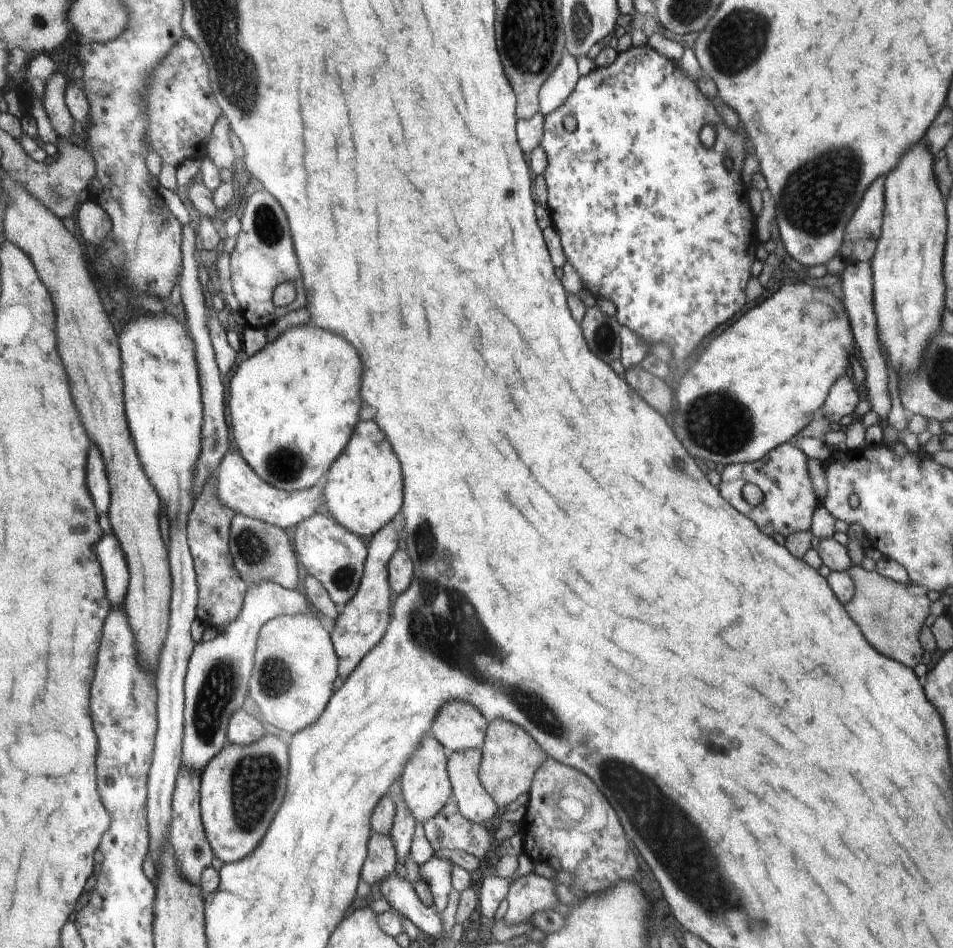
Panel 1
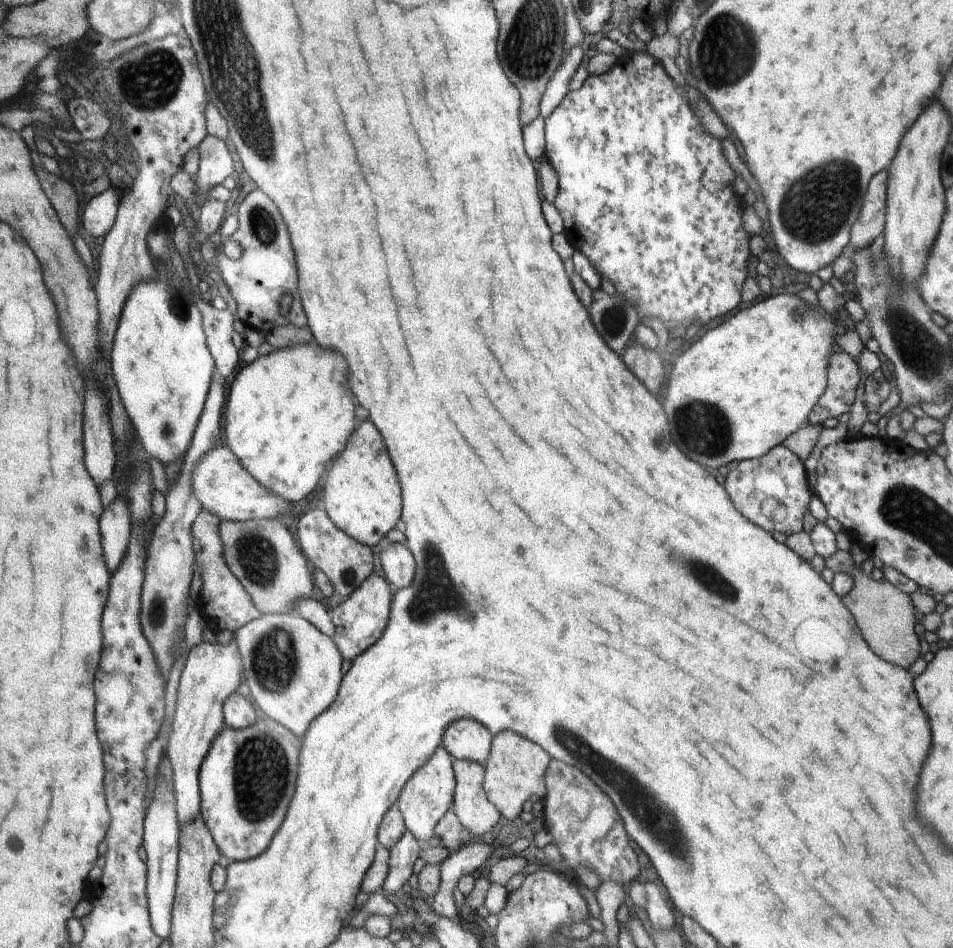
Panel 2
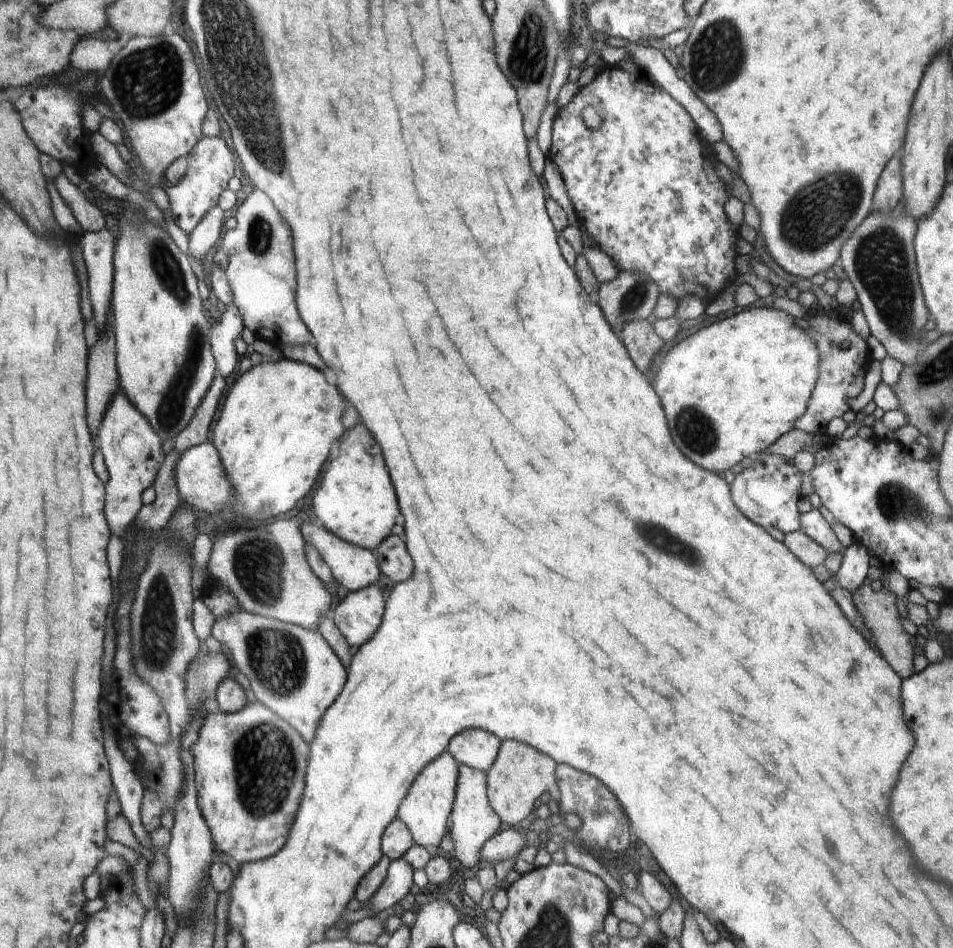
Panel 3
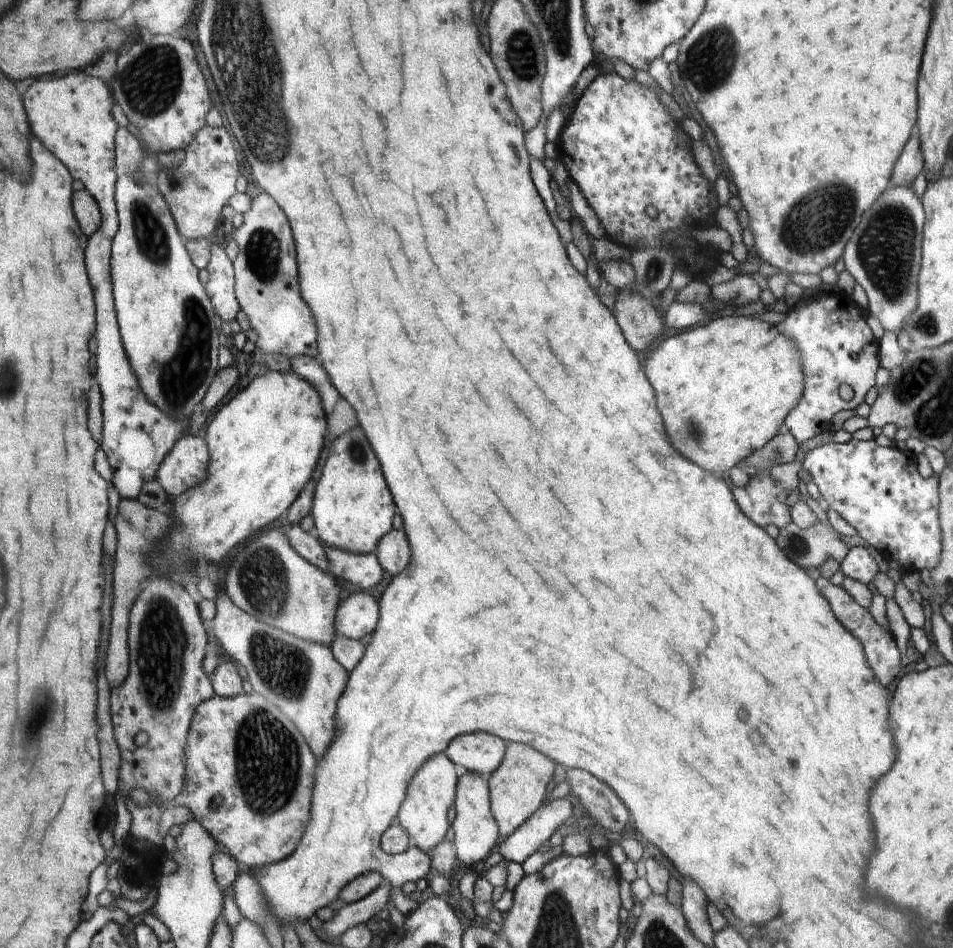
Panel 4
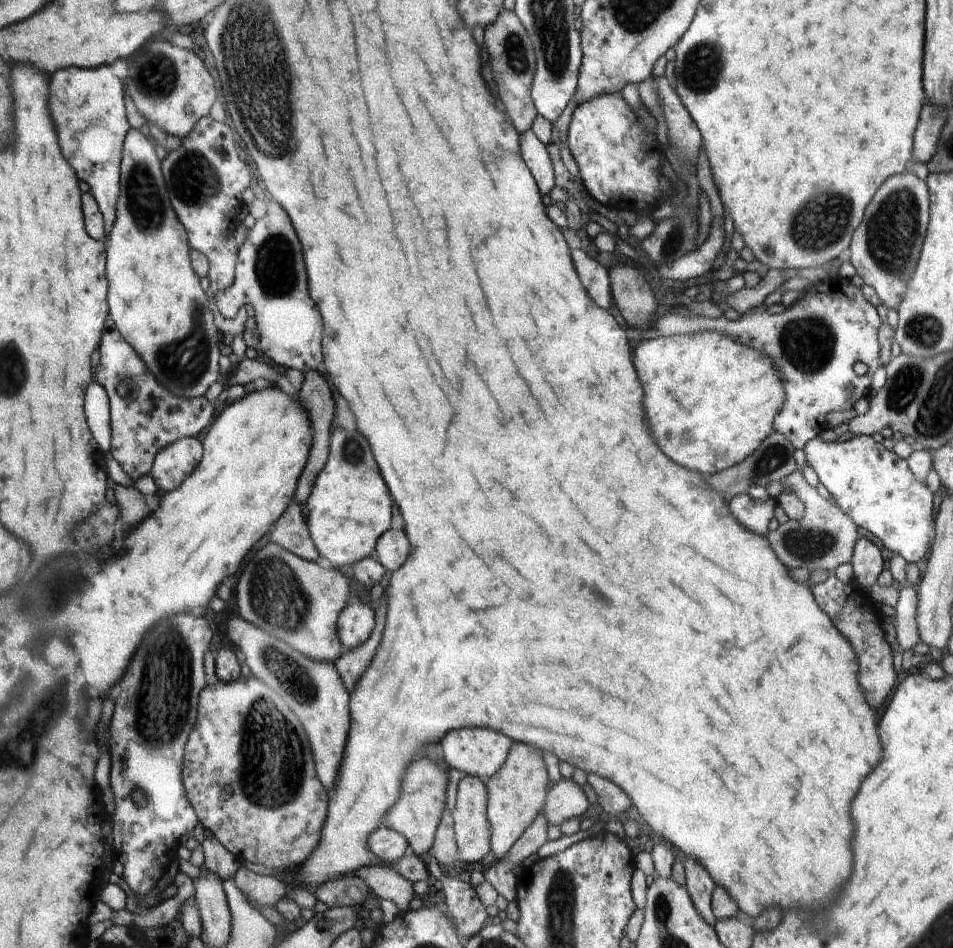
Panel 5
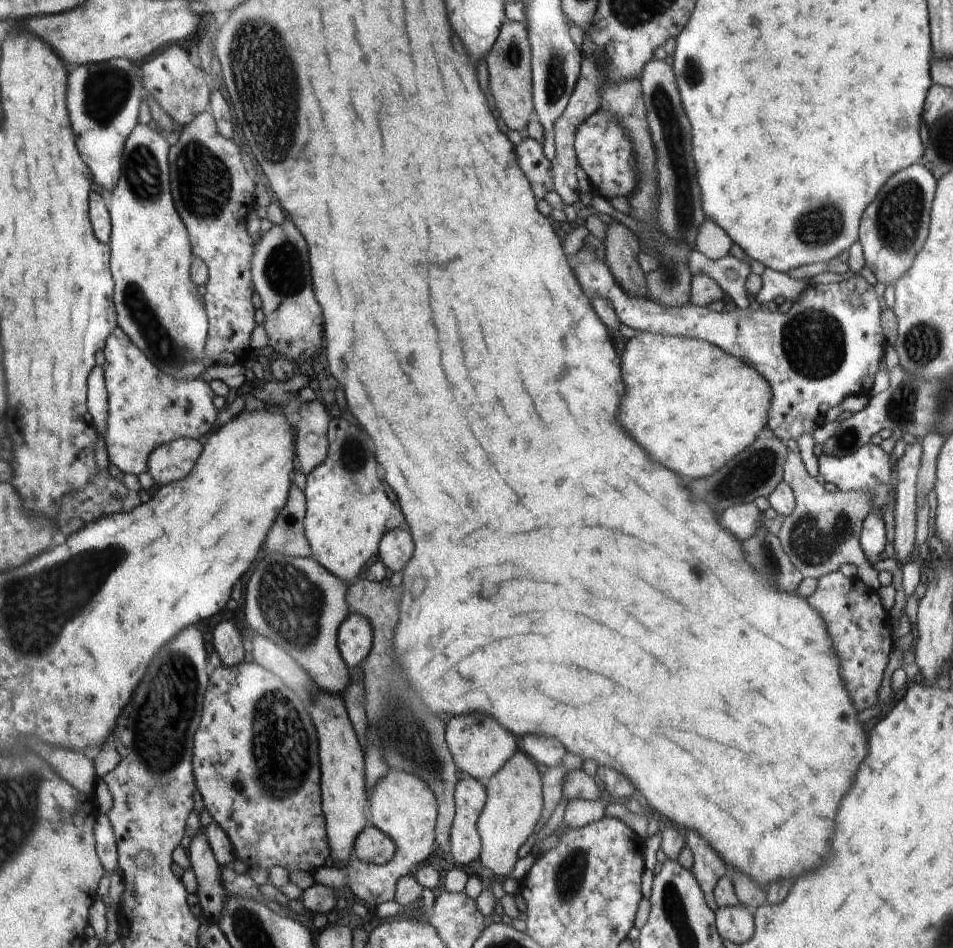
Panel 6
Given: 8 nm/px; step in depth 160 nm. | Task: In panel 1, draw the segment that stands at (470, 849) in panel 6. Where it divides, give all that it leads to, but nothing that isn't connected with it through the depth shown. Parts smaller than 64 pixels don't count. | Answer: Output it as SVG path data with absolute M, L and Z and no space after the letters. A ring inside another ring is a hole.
M481 750L454 751L450 754L450 778L454 778L454 798L470 822L486 823L496 814L496 802L479 779Z

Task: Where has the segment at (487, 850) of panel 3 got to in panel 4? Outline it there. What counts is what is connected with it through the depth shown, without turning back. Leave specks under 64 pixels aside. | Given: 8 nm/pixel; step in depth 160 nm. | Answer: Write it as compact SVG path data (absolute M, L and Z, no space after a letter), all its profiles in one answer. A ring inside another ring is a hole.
M566 798L551 800L537 810L515 834L499 843L497 850L506 861L522 864L538 848L550 840L558 824L562 824L572 812L572 806Z

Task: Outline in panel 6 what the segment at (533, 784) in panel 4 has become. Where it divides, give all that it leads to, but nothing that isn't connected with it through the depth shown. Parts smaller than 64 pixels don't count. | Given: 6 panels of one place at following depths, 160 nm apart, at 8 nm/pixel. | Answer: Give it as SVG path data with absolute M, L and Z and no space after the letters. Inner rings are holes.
M523 750L514 754L513 758L488 780L485 780L489 800L486 801L482 822L477 822L477 829L482 830L482 858L480 860L496 875L508 876L518 862L518 850L526 842L526 838L534 832L539 824L542 810L543 782L536 764L526 756Z

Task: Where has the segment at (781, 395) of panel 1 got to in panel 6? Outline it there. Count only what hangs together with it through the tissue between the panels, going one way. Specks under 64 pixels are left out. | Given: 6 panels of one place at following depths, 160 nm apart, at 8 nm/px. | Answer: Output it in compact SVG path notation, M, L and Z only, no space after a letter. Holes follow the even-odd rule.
M639 331L630 333L622 360L623 374L626 374L626 398L622 400L620 418L622 424L656 462L674 470L686 482L717 473L756 441L762 424L766 426L766 420L769 420L774 398L769 382L753 366L714 346L714 343Z

